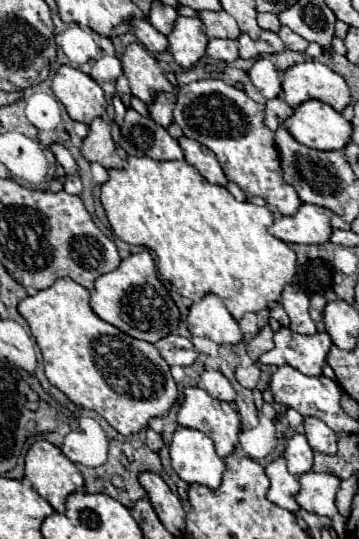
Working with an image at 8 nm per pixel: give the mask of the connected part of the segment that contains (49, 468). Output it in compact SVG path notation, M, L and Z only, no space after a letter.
M36 441L28 449L26 477L58 513L64 513L64 503L70 493L84 491L84 479L76 465L48 441Z

